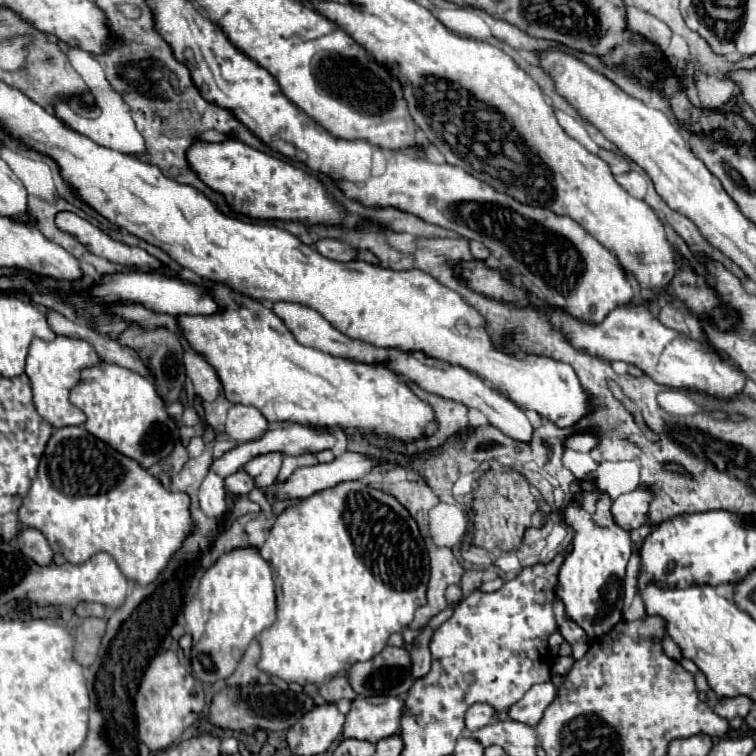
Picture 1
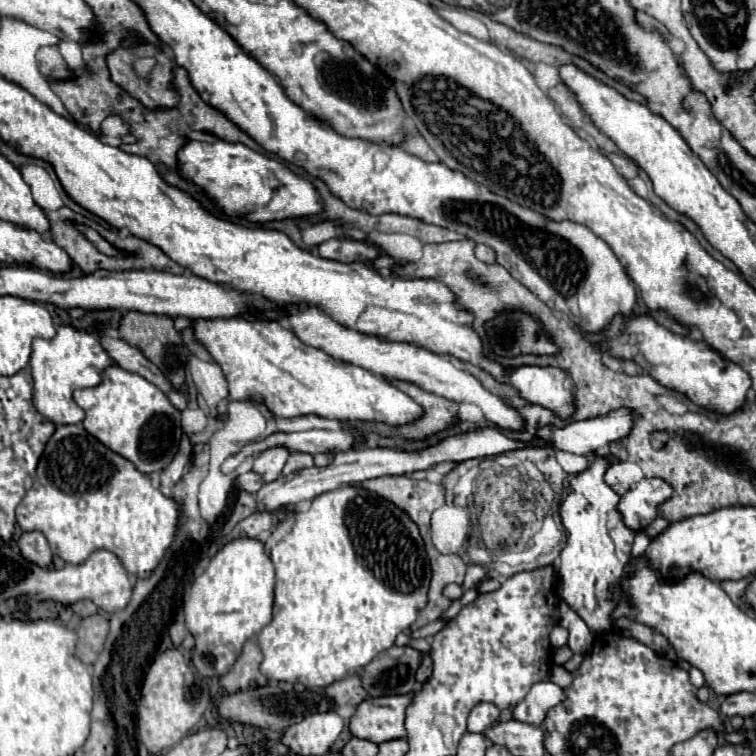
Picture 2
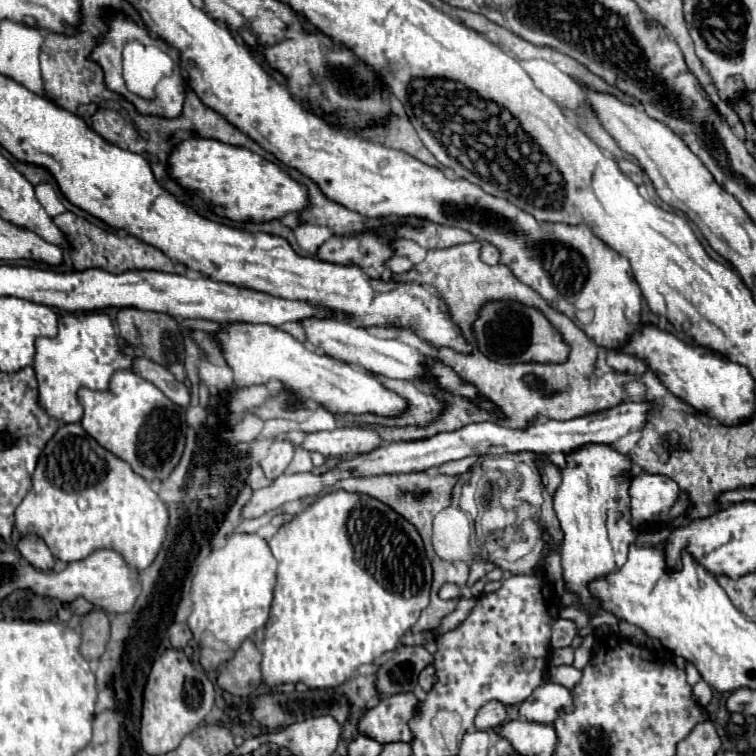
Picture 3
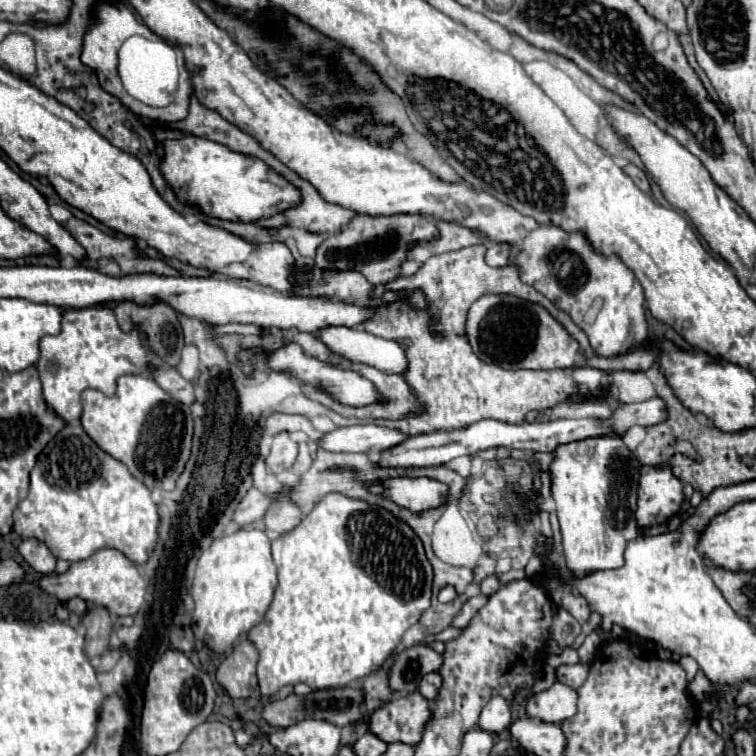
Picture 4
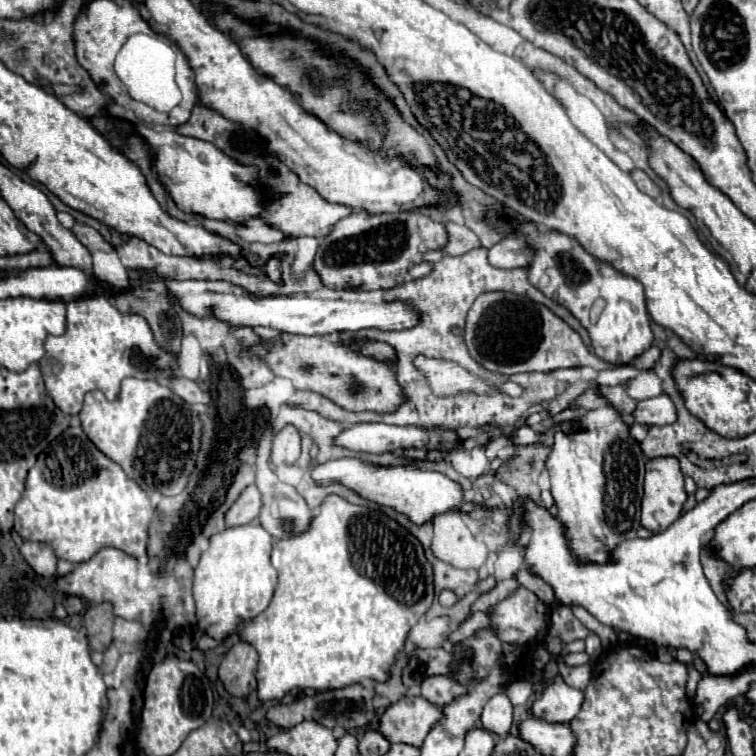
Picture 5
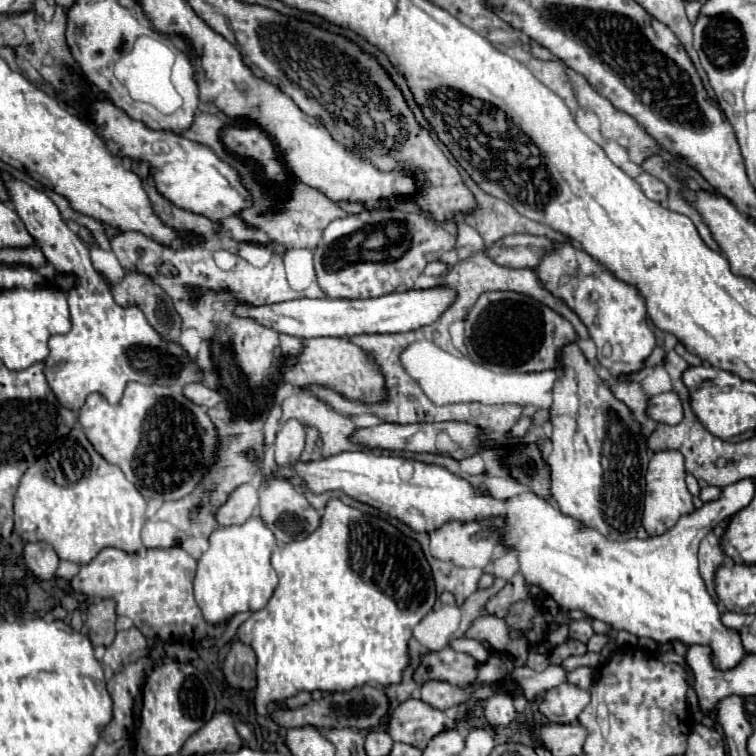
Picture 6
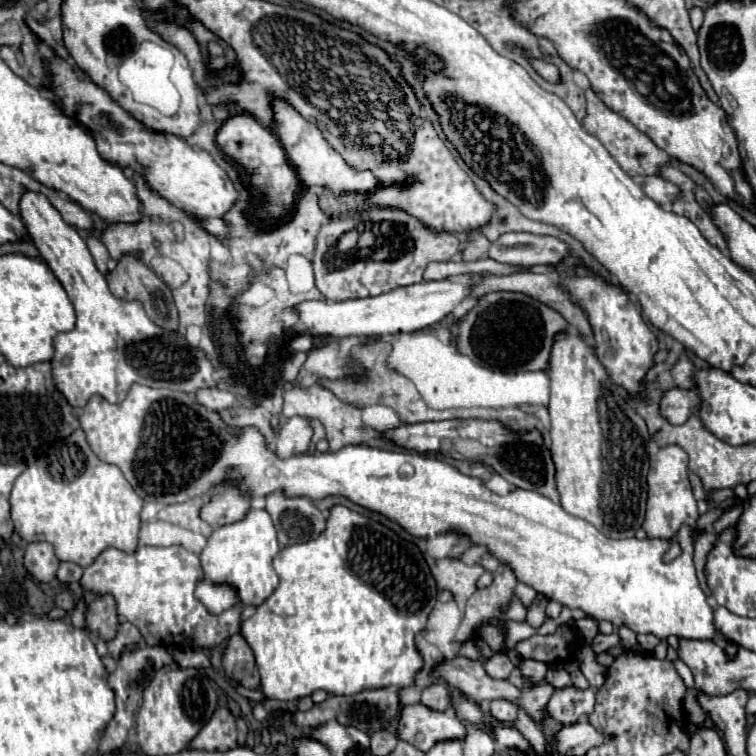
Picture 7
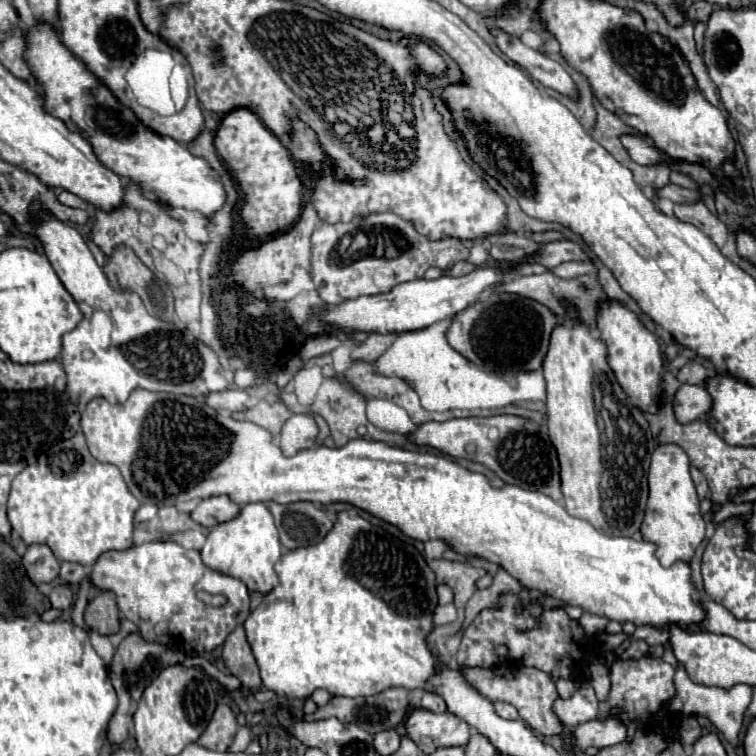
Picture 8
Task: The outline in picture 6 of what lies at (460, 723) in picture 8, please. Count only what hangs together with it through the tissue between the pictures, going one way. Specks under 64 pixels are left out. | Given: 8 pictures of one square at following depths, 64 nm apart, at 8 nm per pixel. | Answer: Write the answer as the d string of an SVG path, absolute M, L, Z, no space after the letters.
M406 700L392 712L388 732L394 742L424 750L436 734L448 728L456 728L456 720L446 712L432 708L422 700Z

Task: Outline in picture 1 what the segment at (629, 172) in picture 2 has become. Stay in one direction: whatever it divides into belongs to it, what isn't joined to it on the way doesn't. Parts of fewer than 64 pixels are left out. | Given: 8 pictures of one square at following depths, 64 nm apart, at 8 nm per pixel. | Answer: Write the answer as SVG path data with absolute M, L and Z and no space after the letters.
M600 150L598 156L600 156L604 162L610 164L610 168L612 168L612 172L614 172L616 176L618 176L618 174L626 174L626 172L632 170L632 168L630 168L630 162L628 162L624 156L618 156L618 154L608 152L608 150Z

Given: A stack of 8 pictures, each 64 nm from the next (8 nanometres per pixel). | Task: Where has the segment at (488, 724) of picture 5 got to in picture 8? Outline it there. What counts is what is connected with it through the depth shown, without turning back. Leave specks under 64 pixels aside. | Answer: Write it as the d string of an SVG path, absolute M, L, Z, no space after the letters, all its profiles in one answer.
M494 702L494 708L496 708L496 714L502 716L502 718L508 718L508 720L516 720L518 718L518 712L512 704L506 704L506 702Z

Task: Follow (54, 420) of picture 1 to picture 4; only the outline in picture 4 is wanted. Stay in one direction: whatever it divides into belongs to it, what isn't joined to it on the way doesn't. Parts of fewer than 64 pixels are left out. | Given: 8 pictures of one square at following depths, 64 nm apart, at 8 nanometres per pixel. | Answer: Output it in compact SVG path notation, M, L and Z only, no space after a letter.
M104 304L88 308L66 308L62 332L40 340L40 358L36 362L46 402L66 422L80 418L80 394L86 388L96 388L106 396L116 394L116 380L124 374L152 374L156 370L156 352L144 342L144 332L138 324L130 332L118 326L114 310Z

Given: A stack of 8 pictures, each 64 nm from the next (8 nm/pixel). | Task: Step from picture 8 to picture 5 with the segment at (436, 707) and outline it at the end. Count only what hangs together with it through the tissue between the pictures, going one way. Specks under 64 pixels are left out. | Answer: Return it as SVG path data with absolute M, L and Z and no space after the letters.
M430 676L428 680L422 682L422 698L426 698L438 708L444 708L456 698L466 694L468 694L468 684L452 682L446 676Z

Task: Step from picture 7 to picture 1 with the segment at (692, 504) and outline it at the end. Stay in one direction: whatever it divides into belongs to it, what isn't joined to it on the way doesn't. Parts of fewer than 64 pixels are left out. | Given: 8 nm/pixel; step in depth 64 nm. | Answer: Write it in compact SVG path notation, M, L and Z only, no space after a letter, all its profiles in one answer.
M640 484L634 492L618 496L612 504L612 516L616 516L616 524L628 530L644 526L648 522L648 510L652 500L654 492L648 484Z

